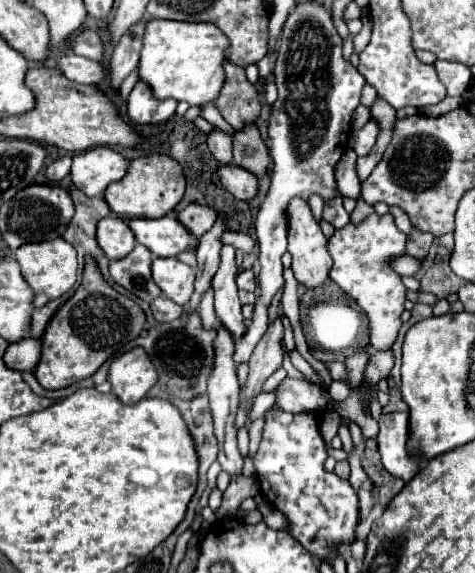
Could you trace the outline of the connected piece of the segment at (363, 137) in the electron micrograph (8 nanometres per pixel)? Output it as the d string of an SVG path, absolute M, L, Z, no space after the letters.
M372 119L372 121L368 121L362 129L358 129L356 133L356 143L354 143L354 151L356 151L356 155L366 155L366 153L370 153L370 149L372 149L372 145L376 143L376 135L378 135L378 127L376 127L376 121Z

